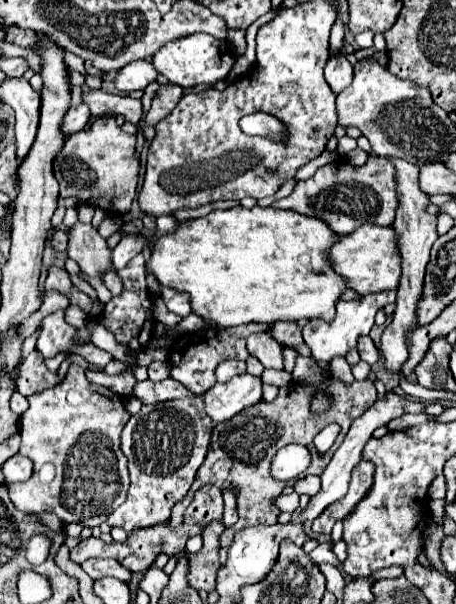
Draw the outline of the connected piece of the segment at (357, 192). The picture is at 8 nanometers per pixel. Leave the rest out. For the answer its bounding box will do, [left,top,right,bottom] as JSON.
[274,155,398,235]

